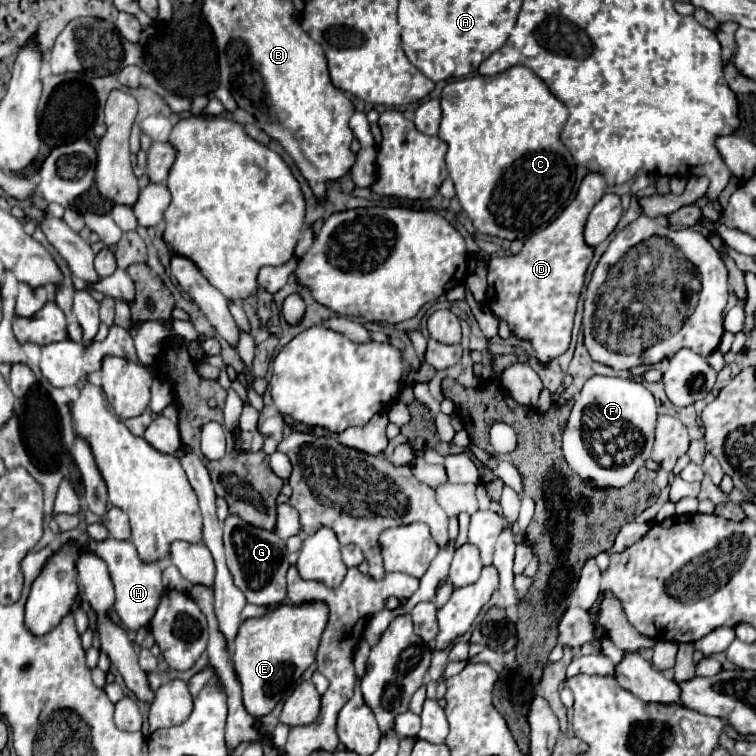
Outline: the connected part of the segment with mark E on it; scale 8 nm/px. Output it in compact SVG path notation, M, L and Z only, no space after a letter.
M311 601L303 605L283 603L265 617L247 619L241 623L231 659L243 689L243 705L251 717L261 719L269 715L277 701L283 699L291 685L295 685L303 671L315 661L327 617L327 605L321 601Z

